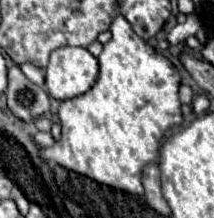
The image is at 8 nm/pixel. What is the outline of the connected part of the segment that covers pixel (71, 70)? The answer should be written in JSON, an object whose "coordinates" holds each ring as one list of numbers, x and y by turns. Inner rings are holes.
{"coordinates":[[64,46,52,52,46,68,46,88,56,100,68,100,88,92,98,78,98,60,86,50]]}

